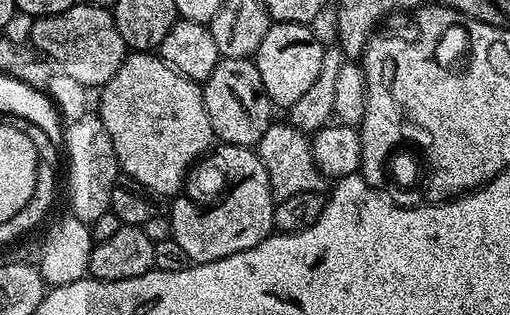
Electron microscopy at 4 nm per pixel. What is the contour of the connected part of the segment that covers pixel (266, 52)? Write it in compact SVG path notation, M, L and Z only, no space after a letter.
M273 22L267 36L263 36L263 44L259 44L255 61L259 76L263 79L263 88L274 107L293 106L295 100L302 98L319 77L326 43L313 35L313 29L312 25L303 22Z

